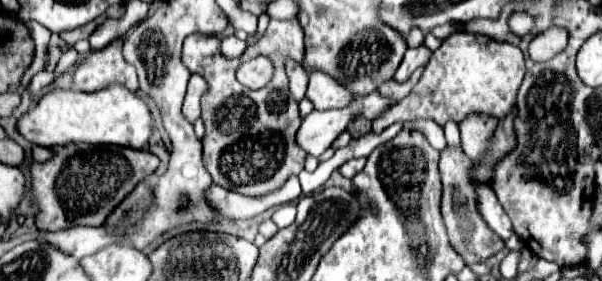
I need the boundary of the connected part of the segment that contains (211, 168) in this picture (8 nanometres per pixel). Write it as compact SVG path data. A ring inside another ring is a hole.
M295 18L271 20L271 24L267 26L261 40L257 44L253 44L251 52L247 52L241 60L223 58L221 50L219 50L219 38L215 38L215 36L207 36L207 34L187 36L185 46L183 46L183 62L187 64L187 68L193 74L201 74L209 82L209 92L201 98L201 108L203 108L201 118L205 122L205 136L203 136L201 144L203 144L203 166L207 168L207 172L211 174L215 184L219 184L227 190L245 194L245 196L263 196L263 192L273 192L273 190L281 188L291 174L299 174L303 170L303 162L305 162L307 154L295 144L295 132L299 130L301 120L299 120L299 112L297 112L297 102L291 98L289 88L287 88L287 76L285 76L287 58L303 60L303 32ZM259 54L271 58L277 72L275 72L271 84L267 84L265 88L249 90L235 78L235 72L243 60L259 56Z

